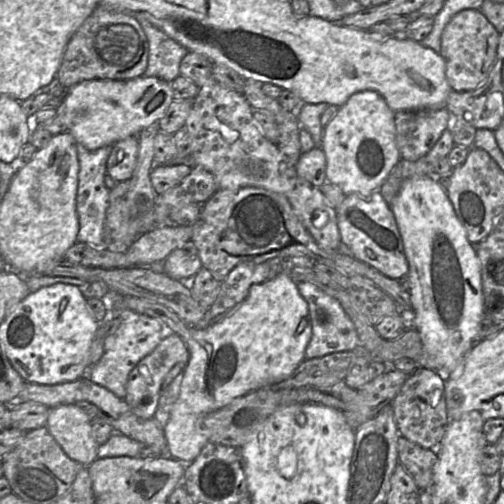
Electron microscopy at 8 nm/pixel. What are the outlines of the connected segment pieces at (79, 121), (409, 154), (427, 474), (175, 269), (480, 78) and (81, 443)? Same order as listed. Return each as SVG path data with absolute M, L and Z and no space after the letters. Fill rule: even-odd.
M156 77L87 80L66 89L56 111L62 115L67 132L76 143L92 151L127 137L137 137L145 128L157 125L172 101L171 84Z
M446 107L394 114L396 146L401 159L416 161L425 156L451 123Z
M400 435L398 439L399 463L413 477L419 489L432 486L433 466L437 461L436 450L426 449Z
M192 241L175 249L163 261L163 272L178 281L194 278L201 268L198 250Z
M465 9L455 14L441 35L440 55L446 64L446 78L453 91L473 91L483 85L493 67L499 32L479 9Z
M62 405L49 409L46 428L73 461L88 467L97 459L99 444L95 441L91 422L78 405Z

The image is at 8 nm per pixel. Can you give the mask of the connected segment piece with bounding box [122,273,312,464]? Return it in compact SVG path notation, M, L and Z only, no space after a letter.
M279 273L264 283L253 285L247 298L231 316L205 329L189 326L166 306L146 299L125 296L122 304L129 310L167 324L187 345L189 360L183 372L179 397L163 428L168 455L185 464L193 462L208 442L204 432L205 417L228 405L237 397L260 388L269 388L288 378L305 359L305 350L312 336L308 304L299 293L297 285L284 273Z

